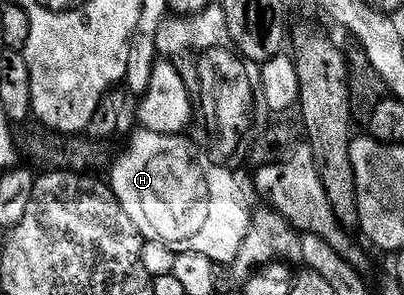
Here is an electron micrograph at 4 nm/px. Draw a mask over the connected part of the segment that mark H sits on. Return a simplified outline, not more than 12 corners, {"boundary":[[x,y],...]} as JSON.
{"boundary":[[142,126],[109,164],[144,241],[229,265],[252,205],[186,135]]}

